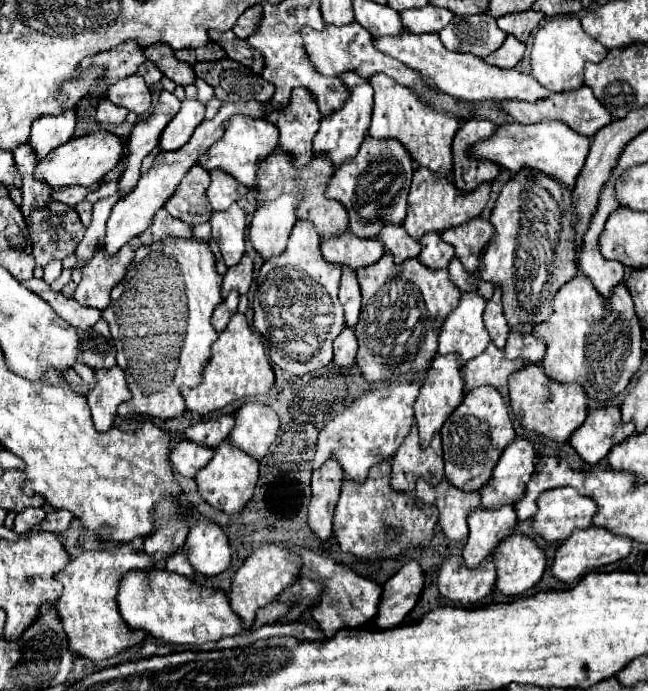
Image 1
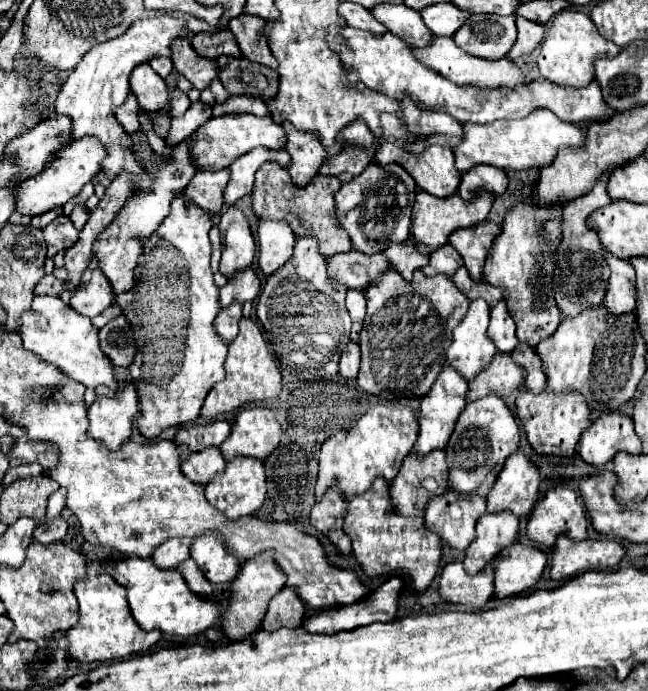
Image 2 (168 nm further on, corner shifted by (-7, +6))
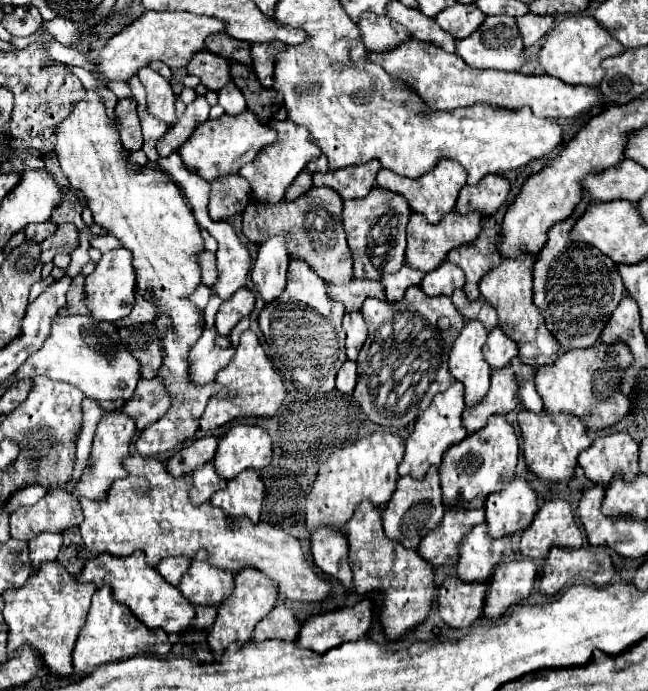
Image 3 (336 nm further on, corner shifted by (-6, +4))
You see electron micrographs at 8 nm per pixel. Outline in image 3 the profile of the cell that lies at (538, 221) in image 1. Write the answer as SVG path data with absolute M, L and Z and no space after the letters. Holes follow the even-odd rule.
M520 255L516 259L502 259L500 267L492 269L482 281L480 281L480 295L496 309L498 313L498 327L510 335L510 339L518 345L520 353L518 357L522 363L530 367L542 367L554 363L560 353L558 341L550 335L550 331L544 325L544 317L534 307L532 301L532 267L534 267L536 257L530 255Z

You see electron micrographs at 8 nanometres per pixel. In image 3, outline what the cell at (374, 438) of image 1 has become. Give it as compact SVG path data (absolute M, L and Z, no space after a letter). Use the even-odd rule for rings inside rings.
M374 433L342 449L334 449L330 457L320 465L312 491L306 497L304 519L308 531L314 531L322 525L330 525L340 531L354 515L358 503L364 499L368 499L374 507L382 509L396 489L398 463L402 461L402 457L404 441L394 433Z

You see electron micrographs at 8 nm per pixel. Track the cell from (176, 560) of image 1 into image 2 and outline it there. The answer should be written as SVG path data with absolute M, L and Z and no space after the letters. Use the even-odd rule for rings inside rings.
M187 559L183 561L183 565L179 565L179 571L183 573L183 577L187 579L187 585L193 589L193 593L197 591L199 595L207 595L211 597L213 595L213 585L207 581L207 577L201 573L201 569L195 565L193 559Z

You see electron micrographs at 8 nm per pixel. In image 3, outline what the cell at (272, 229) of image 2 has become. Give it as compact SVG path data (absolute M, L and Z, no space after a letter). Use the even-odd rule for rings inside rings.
M272 237L260 245L250 277L258 295L264 299L266 305L270 305L274 299L278 299L278 295L282 295L286 287L288 261L290 259L282 237Z

